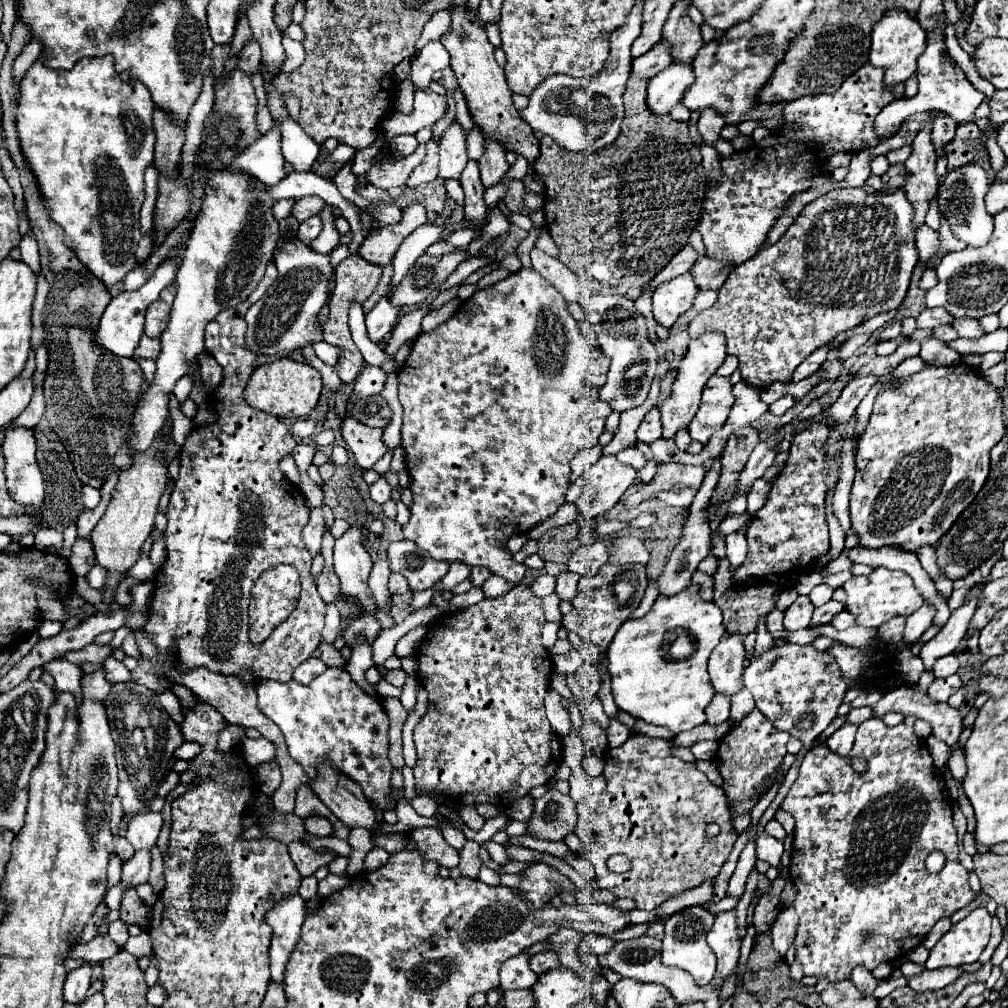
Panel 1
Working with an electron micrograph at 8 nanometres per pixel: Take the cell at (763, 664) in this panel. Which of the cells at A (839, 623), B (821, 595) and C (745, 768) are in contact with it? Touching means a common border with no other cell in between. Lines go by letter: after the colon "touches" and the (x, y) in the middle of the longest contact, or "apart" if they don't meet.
A: apart
B: apart
C: touches (772, 723)

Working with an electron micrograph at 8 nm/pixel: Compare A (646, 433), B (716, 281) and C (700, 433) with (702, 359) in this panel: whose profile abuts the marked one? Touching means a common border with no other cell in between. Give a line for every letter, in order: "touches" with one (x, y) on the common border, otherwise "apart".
A: touches (660, 420)
B: apart
C: touches (700, 400)

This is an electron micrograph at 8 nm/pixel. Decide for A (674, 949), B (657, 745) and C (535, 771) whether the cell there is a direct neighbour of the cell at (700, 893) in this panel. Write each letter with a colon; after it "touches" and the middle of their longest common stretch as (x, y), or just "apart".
A: touches (682, 909)
B: touches (685, 891)
C: apart

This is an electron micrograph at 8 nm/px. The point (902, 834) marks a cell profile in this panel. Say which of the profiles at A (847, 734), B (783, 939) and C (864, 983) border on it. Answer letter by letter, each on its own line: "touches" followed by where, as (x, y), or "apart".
A: touches (849, 750)
B: touches (798, 921)
C: touches (858, 965)

